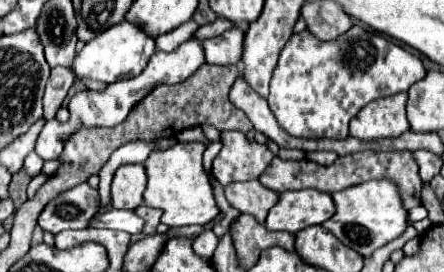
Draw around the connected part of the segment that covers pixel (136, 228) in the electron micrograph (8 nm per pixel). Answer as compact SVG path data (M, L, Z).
M109 209L103 215L95 215L89 221L89 225L91 227L103 227L103 229L119 229L119 231L127 231L127 233L135 235L135 233L141 233L143 219L137 217L129 209Z

